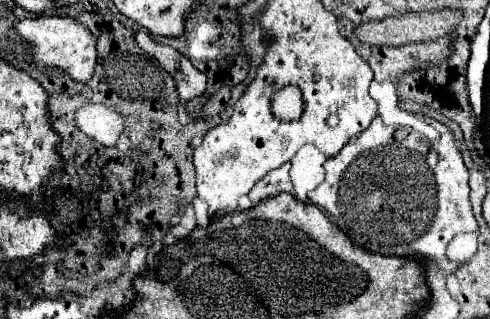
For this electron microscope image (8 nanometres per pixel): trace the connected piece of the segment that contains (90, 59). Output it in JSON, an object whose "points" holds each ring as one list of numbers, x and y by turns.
{"points":[[38,16,38,18,24,18,16,24,18,34,28,40,34,48,34,62,42,70,50,70,58,66,66,70,76,82,86,84,96,66,98,50,96,50,96,36,76,18,62,18,62,16]]}

